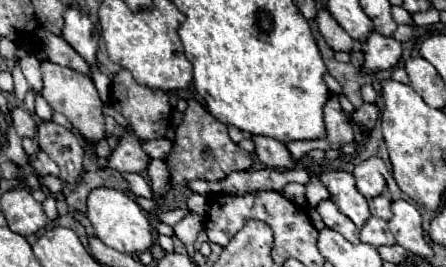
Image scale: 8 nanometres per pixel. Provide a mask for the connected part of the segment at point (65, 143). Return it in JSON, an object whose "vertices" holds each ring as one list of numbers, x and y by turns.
{"vertices":[[44,122,38,126,40,148,58,164,60,180,74,184,82,174,84,150,78,138,60,124]]}

